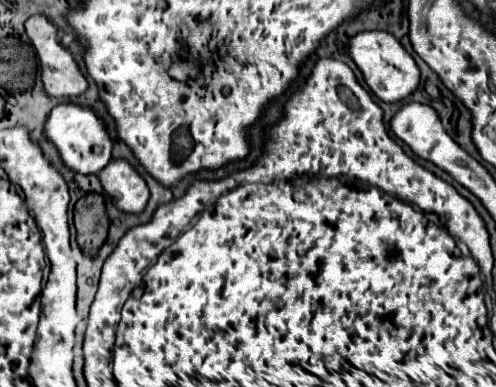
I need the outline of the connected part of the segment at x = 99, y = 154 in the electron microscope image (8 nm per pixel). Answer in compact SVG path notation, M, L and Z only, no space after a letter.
M58 104L44 122L44 136L56 146L62 164L76 174L98 174L112 158L112 142L104 122L90 108L78 104Z

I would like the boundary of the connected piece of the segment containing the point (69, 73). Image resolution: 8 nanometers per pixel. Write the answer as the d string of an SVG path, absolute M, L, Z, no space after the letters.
M32 16L26 20L26 34L28 34L28 38L38 54L38 60L40 60L40 74L42 74L44 92L50 98L74 98L74 96L84 94L88 88L88 82L82 76L80 68L76 66L72 54L58 42L58 38L56 38L58 28L46 16Z

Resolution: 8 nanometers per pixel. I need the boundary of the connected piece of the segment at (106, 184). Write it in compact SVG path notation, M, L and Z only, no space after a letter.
M112 160L100 172L100 182L120 212L140 214L146 208L150 196L146 182L126 160Z

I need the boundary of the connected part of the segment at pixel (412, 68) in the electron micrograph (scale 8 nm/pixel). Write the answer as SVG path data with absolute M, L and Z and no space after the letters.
M360 32L350 40L350 56L362 70L366 84L382 102L400 102L408 98L420 84L420 70L414 58L388 32Z

